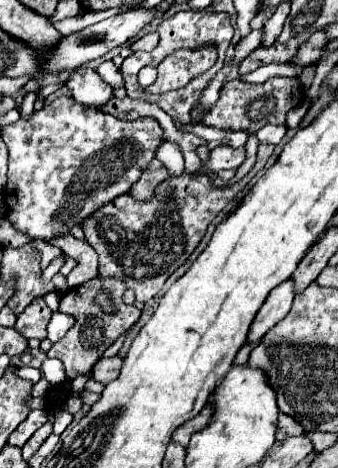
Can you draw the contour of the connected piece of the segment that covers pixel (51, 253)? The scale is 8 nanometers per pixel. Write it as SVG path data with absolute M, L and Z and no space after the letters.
M34 240L34 244L36 244L36 248L38 248L40 254L42 254L42 268L48 268L48 264L50 264L54 258L58 258L58 256L64 254L60 248L56 248L56 246L52 246L52 244L46 244L44 240Z

